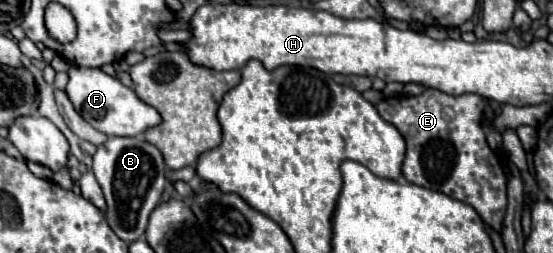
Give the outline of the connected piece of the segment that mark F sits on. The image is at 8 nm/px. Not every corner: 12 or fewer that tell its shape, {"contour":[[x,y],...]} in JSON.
{"contour":[[68,69],[74,109],[106,135],[160,123],[154,107],[100,69]]}

